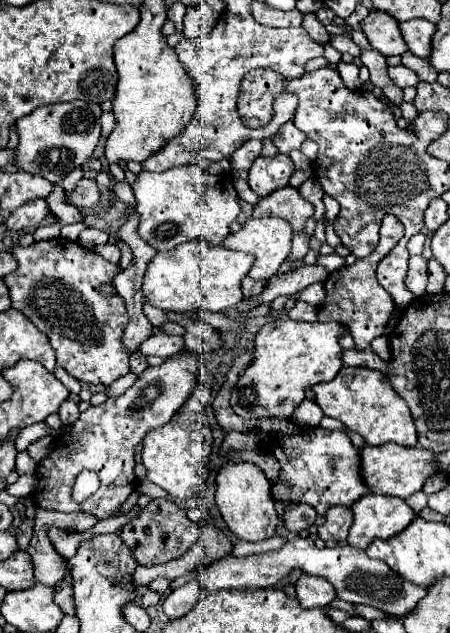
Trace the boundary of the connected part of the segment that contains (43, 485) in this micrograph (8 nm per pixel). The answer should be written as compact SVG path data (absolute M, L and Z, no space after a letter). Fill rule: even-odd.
M184 348L180 354L164 360L160 366L148 366L122 396L110 398L104 404L90 406L86 412L82 412L68 432L54 438L52 452L38 462L38 486L34 490L36 504L58 512L90 512L100 520L112 516L138 486L134 474L134 448L142 442L148 430L164 426L190 398L196 388L200 366L200 354ZM82 468L98 474L100 488L88 500L76 504L72 500L72 486Z

